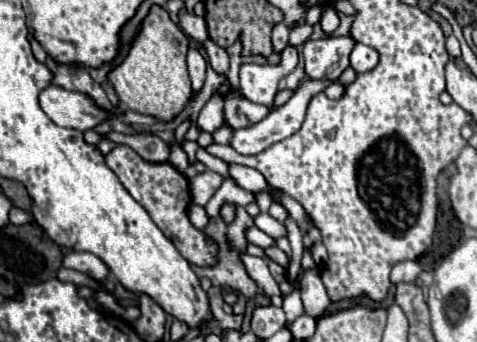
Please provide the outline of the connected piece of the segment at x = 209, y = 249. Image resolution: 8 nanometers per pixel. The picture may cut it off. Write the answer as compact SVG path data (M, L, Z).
M117 145L107 157L107 167L119 177L121 185L127 189L127 193L145 207L153 223L163 231L163 235L177 245L177 251L189 259L195 265L213 265L215 259L215 245L199 231L195 229L187 219L187 205L191 203L187 179L171 165L171 163L147 163L143 161L131 147Z

